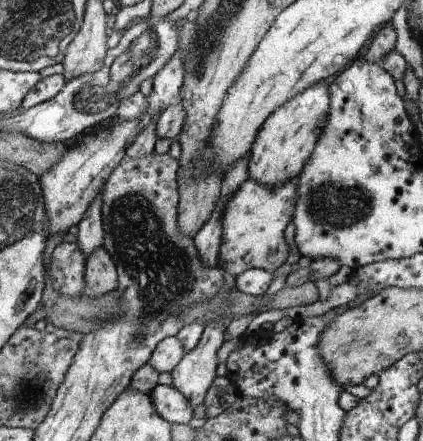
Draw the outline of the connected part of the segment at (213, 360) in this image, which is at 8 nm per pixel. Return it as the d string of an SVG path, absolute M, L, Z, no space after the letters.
M214 322L205 328L202 342L185 354L182 362L171 372L171 385L188 398L192 408L204 403L210 386L221 375L218 350L226 340L226 326L222 322Z

